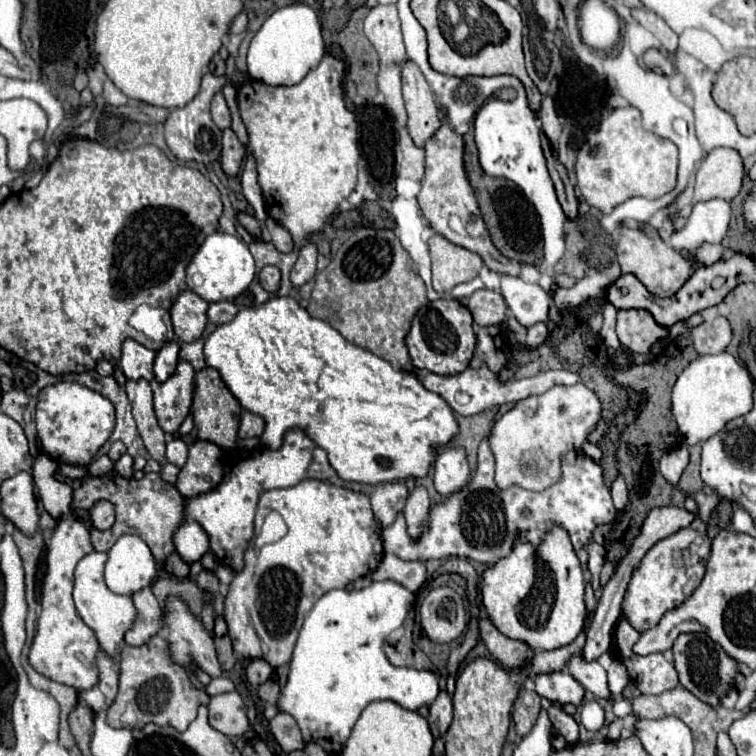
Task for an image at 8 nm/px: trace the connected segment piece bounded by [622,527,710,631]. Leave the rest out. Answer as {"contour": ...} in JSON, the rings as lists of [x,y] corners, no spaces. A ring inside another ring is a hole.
{"contour":[[[692,527],[680,529],[678,533],[658,541],[640,561],[638,569],[632,573],[632,581],[628,585],[624,603],[622,603],[622,615],[636,627],[638,631],[646,631],[658,625],[660,617],[680,605],[688,595],[684,593],[684,587],[690,583],[690,591],[696,589],[704,577],[706,559],[710,557],[710,539],[706,535],[700,535]]]}

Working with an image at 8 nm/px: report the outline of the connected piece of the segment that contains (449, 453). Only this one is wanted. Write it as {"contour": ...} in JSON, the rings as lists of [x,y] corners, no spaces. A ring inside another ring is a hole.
{"contour":[[[446,447],[434,463],[434,487],[446,497],[454,495],[468,483],[468,461],[462,447]]]}

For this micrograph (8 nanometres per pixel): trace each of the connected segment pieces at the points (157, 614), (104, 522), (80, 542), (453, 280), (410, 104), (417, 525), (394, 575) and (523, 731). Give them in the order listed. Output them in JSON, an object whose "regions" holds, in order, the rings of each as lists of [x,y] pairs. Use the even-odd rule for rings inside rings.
{"regions":[[[[144,587],[142,591],[136,591],[132,595],[132,599],[134,599],[134,605],[138,609],[138,617],[132,625],[132,631],[126,633],[124,641],[128,645],[140,647],[142,643],[146,643],[146,639],[150,639],[150,637],[154,637],[162,631],[164,613],[162,613],[162,607],[160,607],[160,603],[154,597],[150,587]]],[[[98,501],[92,509],[90,509],[90,517],[92,517],[92,525],[100,531],[106,531],[114,525],[114,505],[110,501]]],[[[74,517],[60,519],[60,523],[52,531],[52,537],[46,543],[46,579],[42,587],[42,613],[38,617],[38,629],[28,657],[30,665],[40,675],[74,687],[76,691],[92,689],[98,683],[96,655],[100,651],[100,645],[96,641],[94,631],[78,617],[72,601],[74,567],[90,551],[94,551],[90,541],[90,529]]],[[[434,235],[428,245],[432,255],[432,285],[438,291],[434,290],[434,299],[429,301],[446,299],[439,293],[450,293],[456,285],[472,281],[478,275],[482,267],[480,255],[450,243],[442,235]]],[[[410,61],[402,67],[402,93],[408,111],[410,137],[416,147],[424,147],[426,139],[430,139],[430,135],[434,135],[434,131],[442,125],[442,117],[430,85],[420,69]]],[[[416,487],[408,495],[406,507],[404,507],[408,535],[412,539],[418,539],[418,535],[422,535],[422,527],[426,527],[426,515],[430,515],[430,499],[428,499],[428,493],[426,493],[424,487]]],[[[388,553],[384,555],[378,569],[372,573],[372,579],[374,577],[402,583],[402,587],[406,587],[410,593],[416,593],[426,581],[426,567],[420,561],[402,561],[396,555]]],[[[524,685],[518,693],[518,699],[514,701],[514,713],[512,713],[512,719],[516,723],[516,733],[520,737],[530,733],[530,729],[538,719],[538,713],[540,713],[540,697],[532,689],[526,689]]]]}

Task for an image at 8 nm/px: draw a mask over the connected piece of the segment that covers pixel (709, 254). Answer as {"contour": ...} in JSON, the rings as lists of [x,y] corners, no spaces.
{"contour":[[[622,229],[622,239],[616,243],[616,259],[618,259],[620,267],[622,267],[622,273],[634,273],[640,279],[640,283],[656,297],[674,295],[686,283],[686,279],[690,279],[690,275],[694,273],[696,267],[712,265],[718,259],[722,259],[722,255],[724,255],[724,247],[722,245],[704,243],[702,247],[698,247],[694,257],[686,257],[686,255],[674,251],[660,237],[650,239],[640,229]]]}

